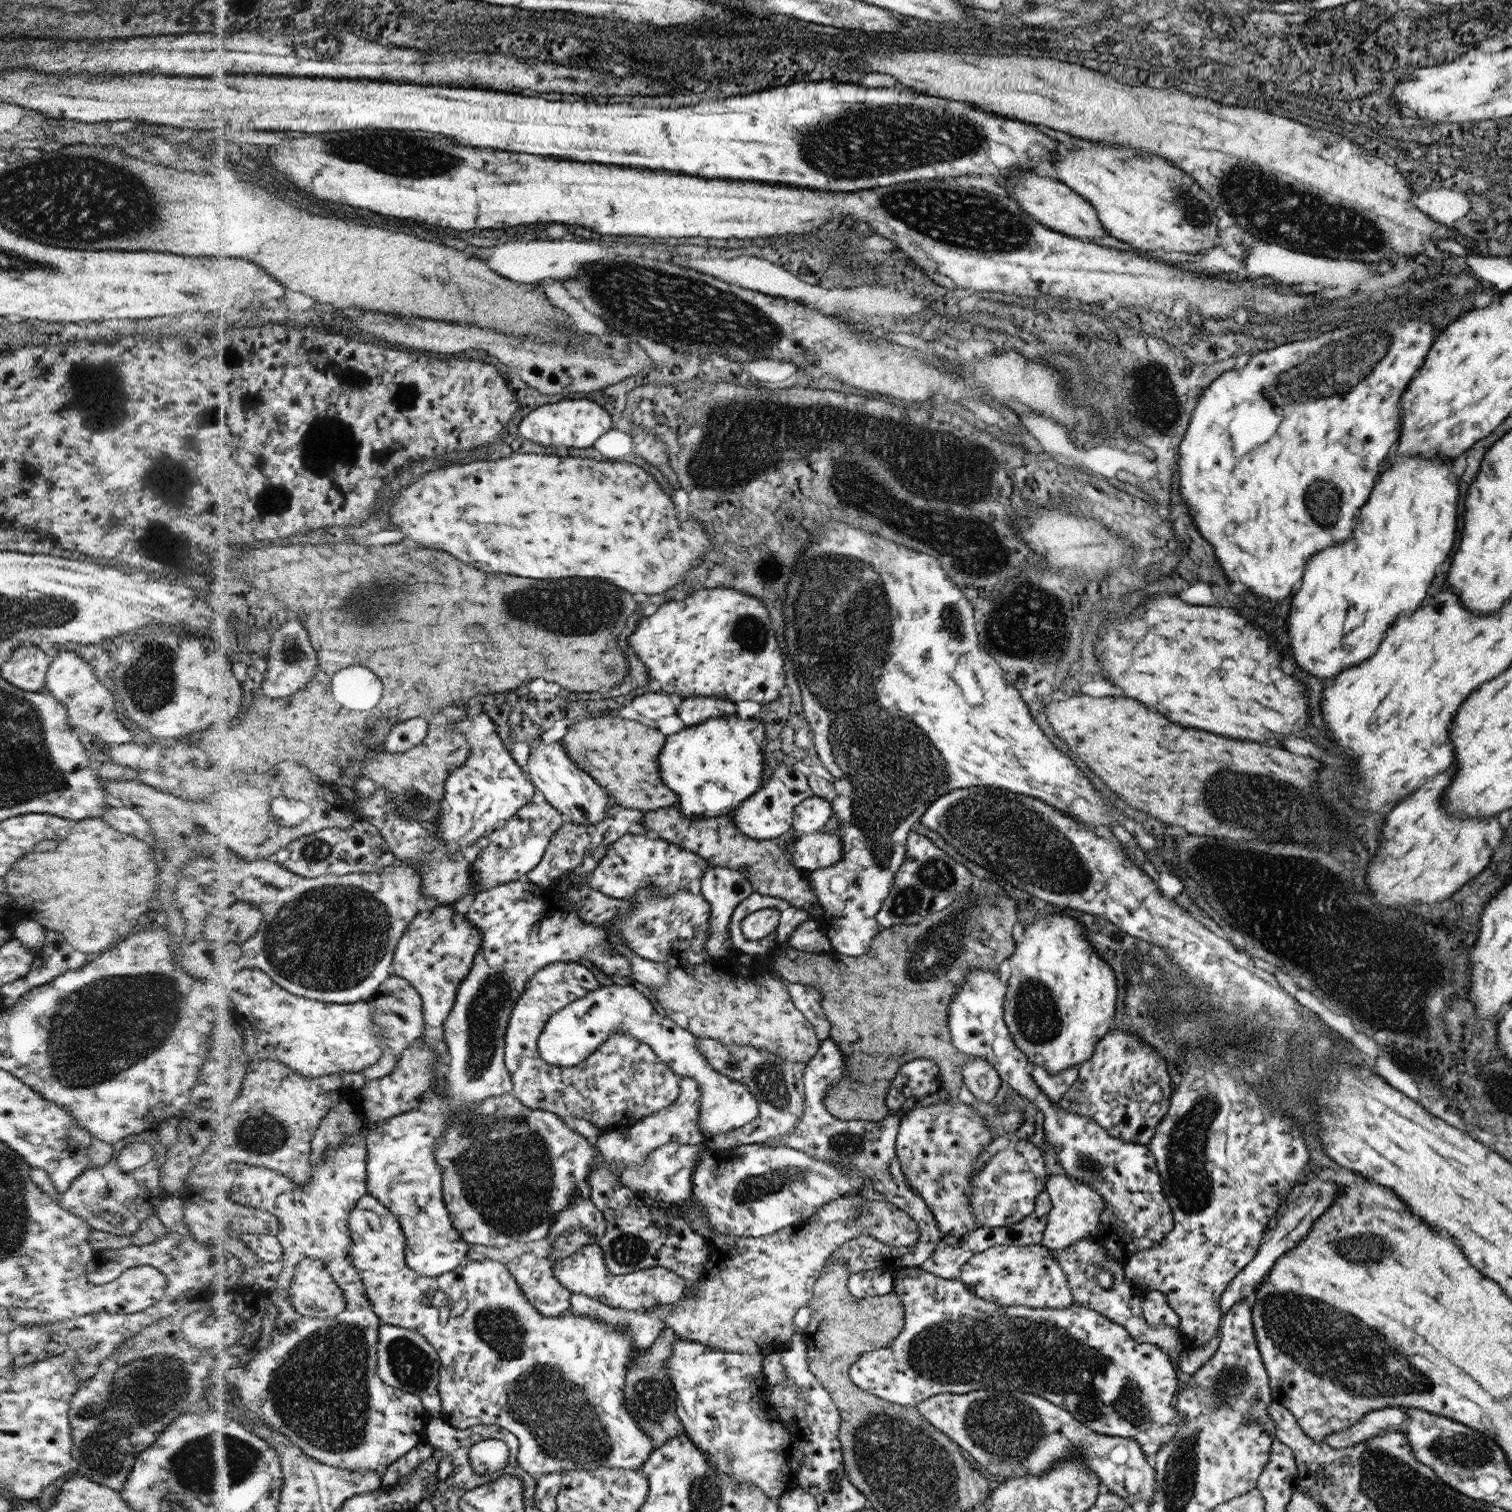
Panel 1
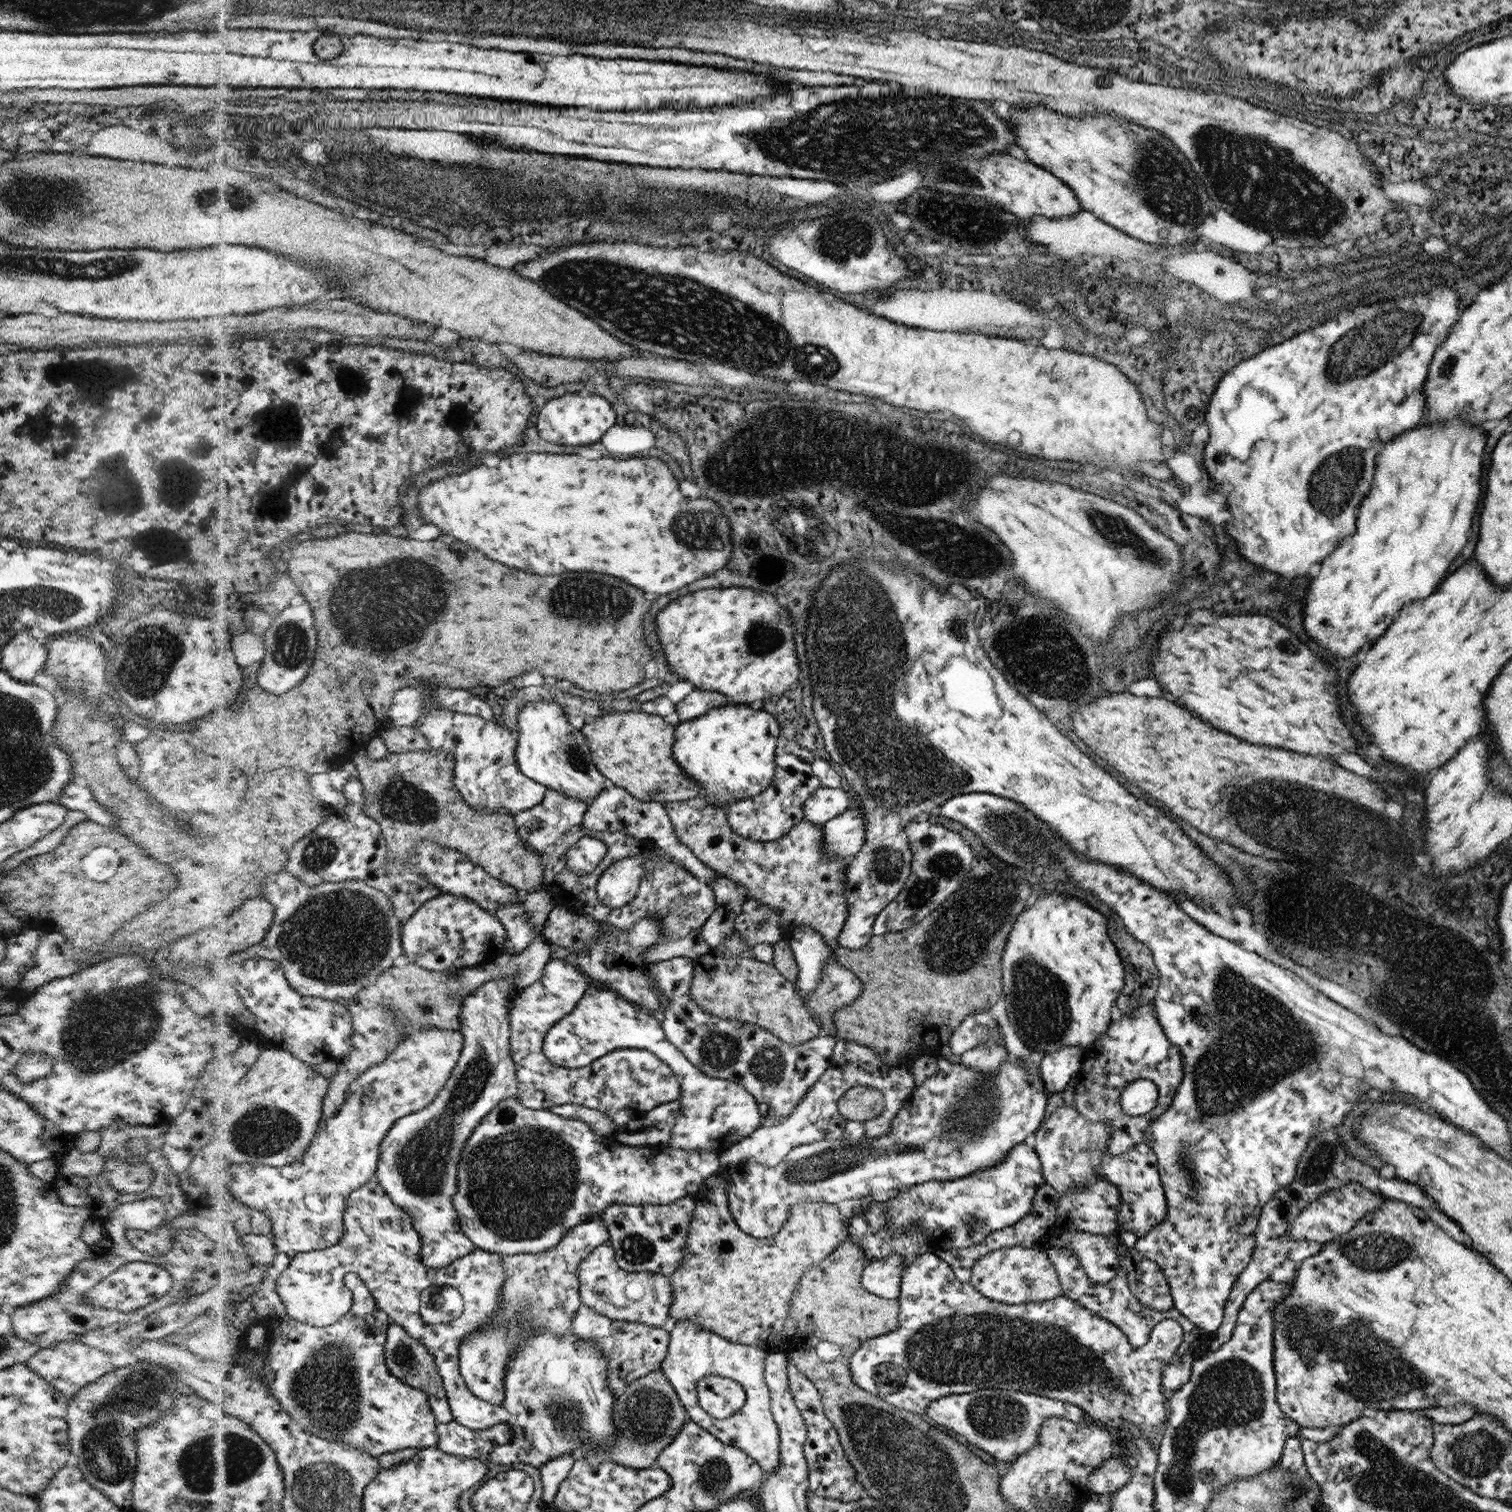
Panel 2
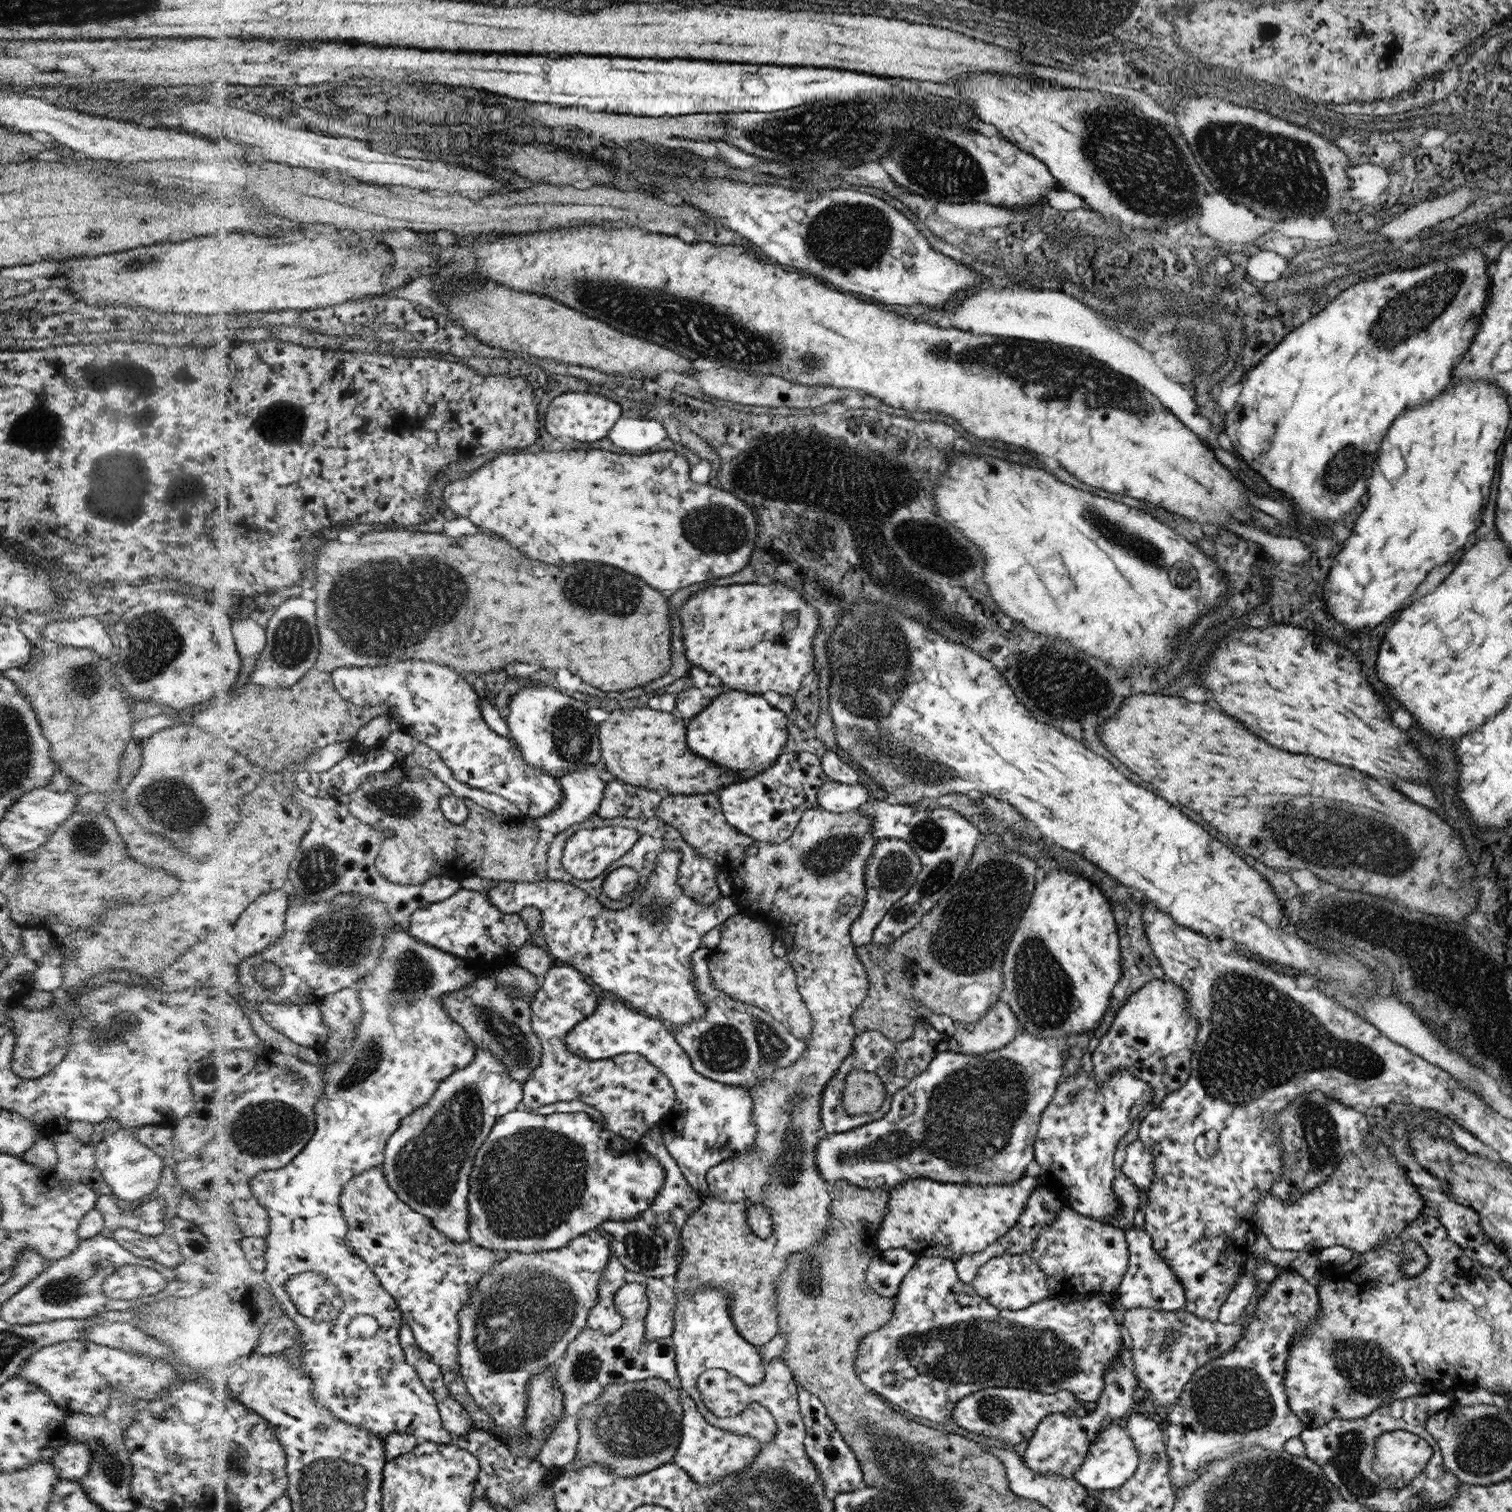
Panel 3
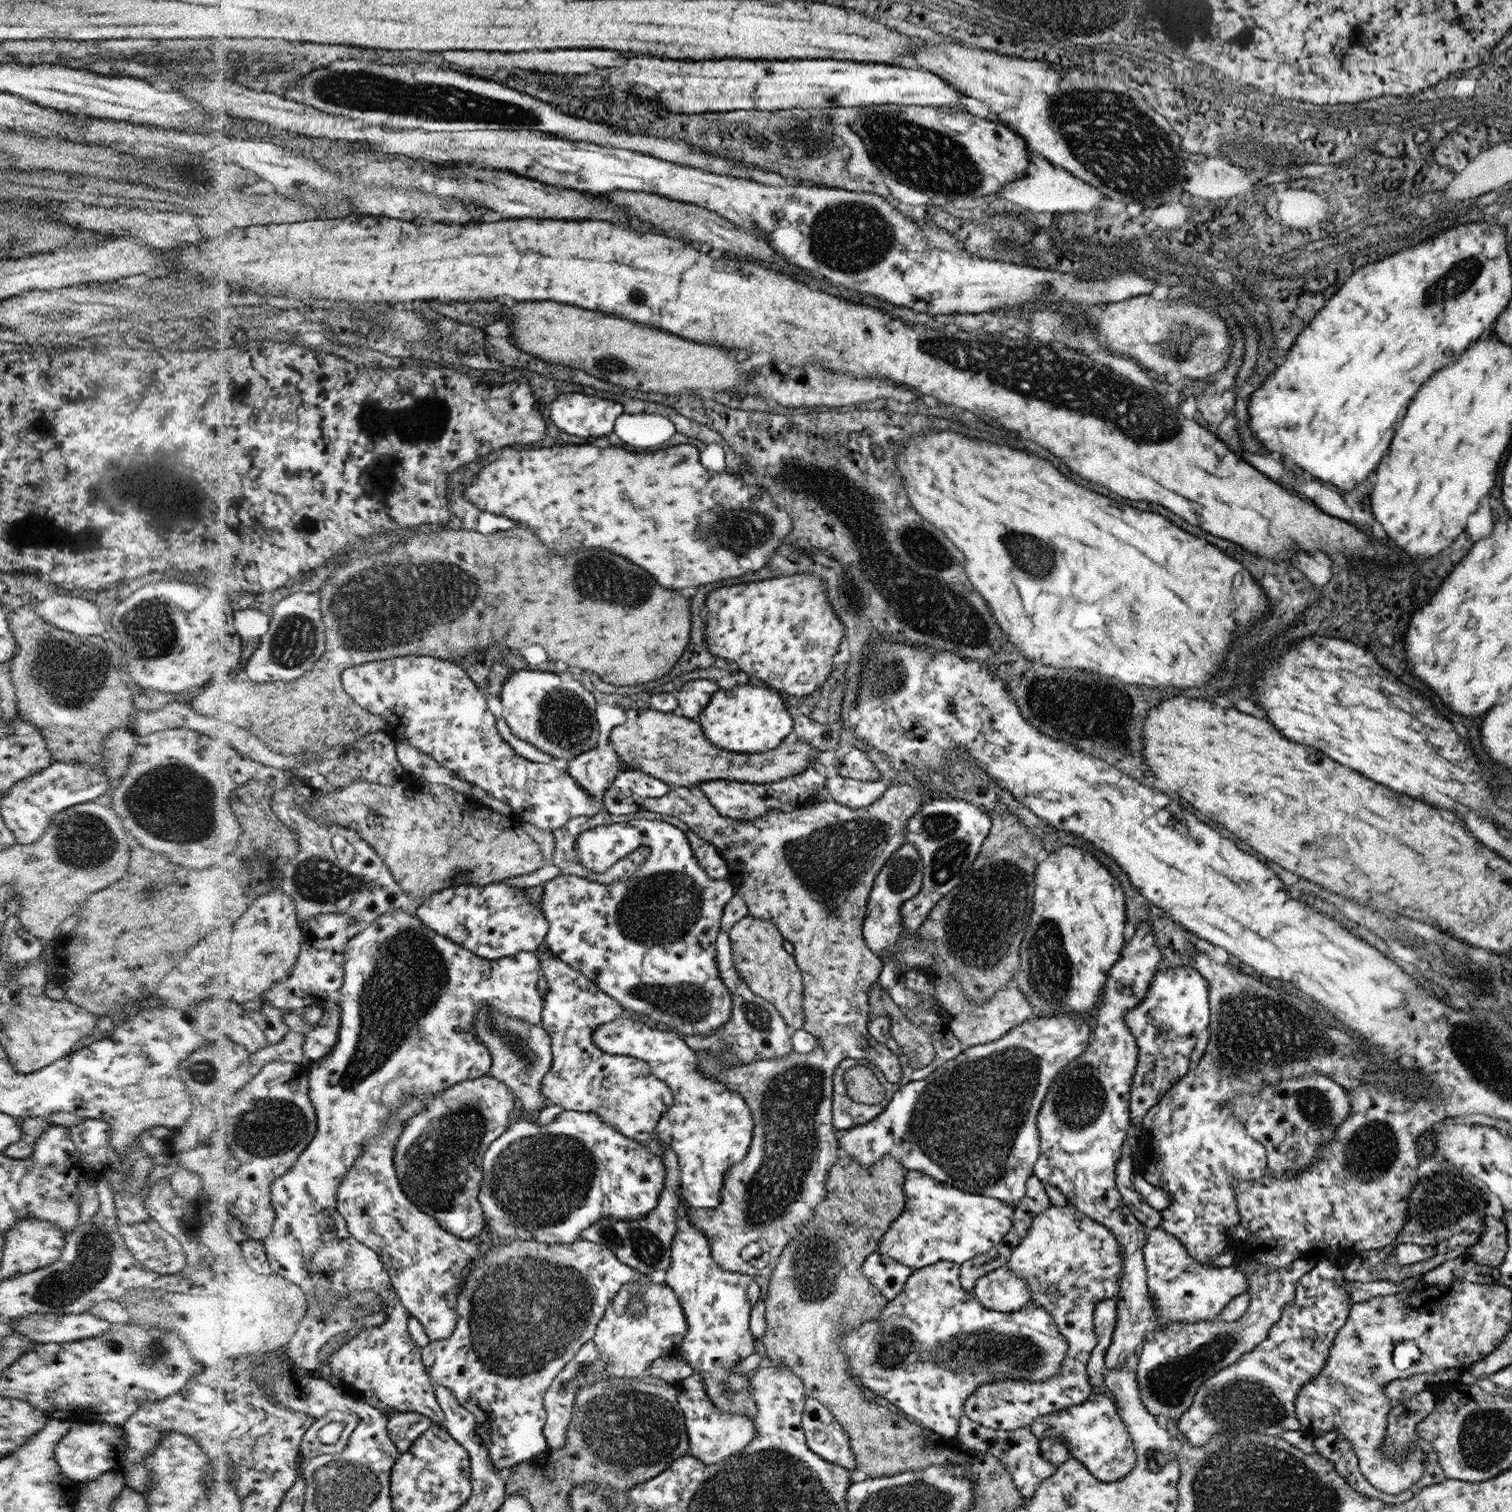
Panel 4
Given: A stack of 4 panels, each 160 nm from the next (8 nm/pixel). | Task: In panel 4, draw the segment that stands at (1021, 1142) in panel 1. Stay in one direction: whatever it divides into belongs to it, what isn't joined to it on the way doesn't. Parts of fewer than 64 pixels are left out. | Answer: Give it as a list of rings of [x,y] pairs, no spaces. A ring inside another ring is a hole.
[[[907,1171],[904,1184],[906,1208],[890,1224],[877,1252],[910,1269],[939,1261],[961,1264],[1000,1243],[1013,1226],[1014,1208],[1001,1200],[960,1192],[921,1172]]]

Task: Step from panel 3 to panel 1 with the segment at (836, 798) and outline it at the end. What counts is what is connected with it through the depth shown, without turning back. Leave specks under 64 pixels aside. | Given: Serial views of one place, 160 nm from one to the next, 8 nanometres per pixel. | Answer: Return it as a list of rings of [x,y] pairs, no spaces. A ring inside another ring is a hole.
[[[811,796],[793,807],[790,828],[801,835],[821,830],[832,816],[829,800]]]

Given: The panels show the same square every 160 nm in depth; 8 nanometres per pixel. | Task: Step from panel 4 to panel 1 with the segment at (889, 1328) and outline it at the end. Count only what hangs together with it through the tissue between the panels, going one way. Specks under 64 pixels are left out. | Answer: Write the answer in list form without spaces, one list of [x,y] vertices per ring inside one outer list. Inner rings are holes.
[[[909,1266],[903,1269],[905,1270],[903,1275],[897,1275],[897,1277],[893,1278],[892,1290],[898,1296],[905,1309],[905,1322],[899,1334],[885,1348],[864,1352],[850,1366],[849,1377],[860,1389],[893,1404],[905,1405],[906,1407],[915,1407],[922,1400],[929,1399],[933,1395],[942,1395],[943,1393],[965,1394],[966,1392],[989,1389],[1017,1391],[1038,1396],[1059,1408],[1063,1408],[1063,1410],[1071,1413],[1075,1420],[1097,1434],[1133,1439],[1141,1446],[1144,1454],[1155,1454],[1163,1445],[1167,1445],[1167,1442],[1174,1438],[1179,1429],[1178,1424],[1180,1424],[1180,1416],[1175,1410],[1175,1401],[1185,1377],[1181,1375],[1180,1378],[1179,1370],[1176,1371],[1174,1369],[1175,1362],[1157,1344],[1139,1344],[1119,1324],[1107,1320],[1099,1313],[1093,1312],[1093,1310],[1080,1308],[1075,1303],[1063,1309],[1033,1309],[1025,1306],[1003,1307],[975,1296],[958,1279],[947,1280],[946,1277],[935,1276],[931,1272],[922,1272],[922,1268],[918,1268],[918,1266]]]

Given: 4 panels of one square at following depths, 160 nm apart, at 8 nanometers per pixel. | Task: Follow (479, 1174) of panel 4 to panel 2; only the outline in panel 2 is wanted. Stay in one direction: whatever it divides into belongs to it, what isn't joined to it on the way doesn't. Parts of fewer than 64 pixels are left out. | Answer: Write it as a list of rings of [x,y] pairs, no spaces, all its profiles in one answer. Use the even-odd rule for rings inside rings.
[[[493,978],[463,997],[460,1031],[463,1033],[464,1043],[462,1055],[458,1066],[453,1071],[453,1076],[427,1108],[398,1119],[381,1144],[382,1155],[379,1159],[377,1179],[390,1194],[391,1201],[410,1213],[415,1229],[422,1234],[422,1260],[429,1268],[449,1267],[455,1260],[476,1248],[463,1233],[459,1213],[455,1209],[454,1197],[459,1192],[459,1164],[461,1164],[466,1140],[497,1104],[505,1099],[513,1099],[518,1093],[517,1072],[509,1051],[509,994],[513,983],[514,980],[511,978]]]

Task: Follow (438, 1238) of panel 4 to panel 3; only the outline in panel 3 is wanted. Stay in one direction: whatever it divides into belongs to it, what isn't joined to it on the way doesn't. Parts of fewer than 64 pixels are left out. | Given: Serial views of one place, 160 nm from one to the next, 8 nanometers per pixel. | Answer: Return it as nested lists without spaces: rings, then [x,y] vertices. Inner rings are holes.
[[[375,1167],[355,1176],[343,1188],[340,1205],[350,1230],[347,1245],[366,1260],[382,1281],[383,1288],[394,1296],[403,1310],[405,1324],[413,1329],[419,1346],[442,1368],[450,1395],[463,1405],[472,1426],[494,1432],[496,1426],[491,1417],[466,1391],[459,1364],[459,1311],[463,1309],[463,1303],[469,1301],[472,1286],[495,1265],[493,1252],[471,1240],[455,1243],[447,1234],[435,1229],[427,1216],[415,1212],[394,1192],[383,1168]]]

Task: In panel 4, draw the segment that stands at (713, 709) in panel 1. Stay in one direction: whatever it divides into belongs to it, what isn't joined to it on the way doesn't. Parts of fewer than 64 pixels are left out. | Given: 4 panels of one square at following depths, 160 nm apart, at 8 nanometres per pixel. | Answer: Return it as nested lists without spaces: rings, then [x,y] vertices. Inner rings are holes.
[[[708,679],[685,682],[675,697],[678,703],[677,713],[695,720],[717,690],[716,682]]]

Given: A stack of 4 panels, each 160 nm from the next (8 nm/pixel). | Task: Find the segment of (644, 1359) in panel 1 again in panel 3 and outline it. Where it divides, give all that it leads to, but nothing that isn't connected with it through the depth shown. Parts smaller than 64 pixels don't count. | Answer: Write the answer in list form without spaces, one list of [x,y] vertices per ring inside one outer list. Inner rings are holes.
[[[661,1379],[608,1384],[602,1394],[583,1405],[576,1424],[578,1440],[574,1459],[563,1471],[595,1463],[607,1467],[618,1477],[634,1477],[671,1463],[681,1442],[681,1391],[675,1383]]]

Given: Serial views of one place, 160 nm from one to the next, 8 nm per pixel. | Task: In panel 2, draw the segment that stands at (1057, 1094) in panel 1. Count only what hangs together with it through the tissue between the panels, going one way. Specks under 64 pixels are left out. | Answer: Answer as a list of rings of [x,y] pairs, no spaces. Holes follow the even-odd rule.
[[[1067,1046],[1042,1056],[1039,1075],[1045,1081],[1047,1093],[1065,1092],[1070,1084],[1075,1083],[1085,1060],[1085,1050],[1081,1046]]]

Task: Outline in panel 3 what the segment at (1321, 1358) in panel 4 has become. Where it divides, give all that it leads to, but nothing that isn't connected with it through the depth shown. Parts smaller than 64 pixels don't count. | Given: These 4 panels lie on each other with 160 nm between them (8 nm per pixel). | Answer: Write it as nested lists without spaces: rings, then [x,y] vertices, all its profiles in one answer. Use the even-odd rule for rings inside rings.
[[[1283,1272],[1275,1278],[1271,1288],[1261,1300],[1255,1302],[1253,1318],[1246,1324],[1242,1339],[1234,1344],[1226,1354],[1211,1359],[1190,1376],[1183,1392],[1174,1406],[1166,1410],[1167,1427],[1164,1427],[1167,1457],[1170,1463],[1170,1480],[1175,1490],[1183,1488],[1191,1480],[1196,1480],[1204,1464],[1231,1457],[1231,1452],[1250,1446],[1262,1446],[1277,1451],[1287,1439],[1300,1436],[1306,1428],[1287,1406],[1282,1380],[1288,1348],[1293,1339],[1298,1339],[1303,1331],[1318,1318],[1320,1298],[1315,1286],[1301,1275]]]

